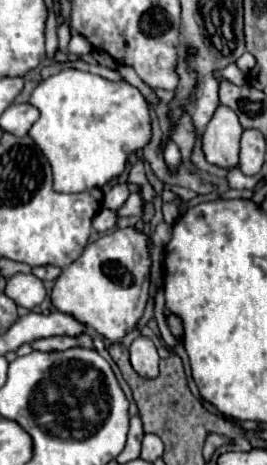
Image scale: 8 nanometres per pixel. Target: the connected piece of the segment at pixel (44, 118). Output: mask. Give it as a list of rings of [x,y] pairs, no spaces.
[[[69,68],[61,70],[55,76],[39,82],[31,94],[31,104],[39,108],[41,118],[29,130],[29,136],[35,138],[35,144],[43,150],[53,168],[53,188],[57,192],[85,192],[93,186],[103,186],[111,178],[117,178],[125,170],[129,154],[137,148],[143,148],[151,138],[151,118],[147,100],[141,92],[125,80],[109,82],[101,76]]]

